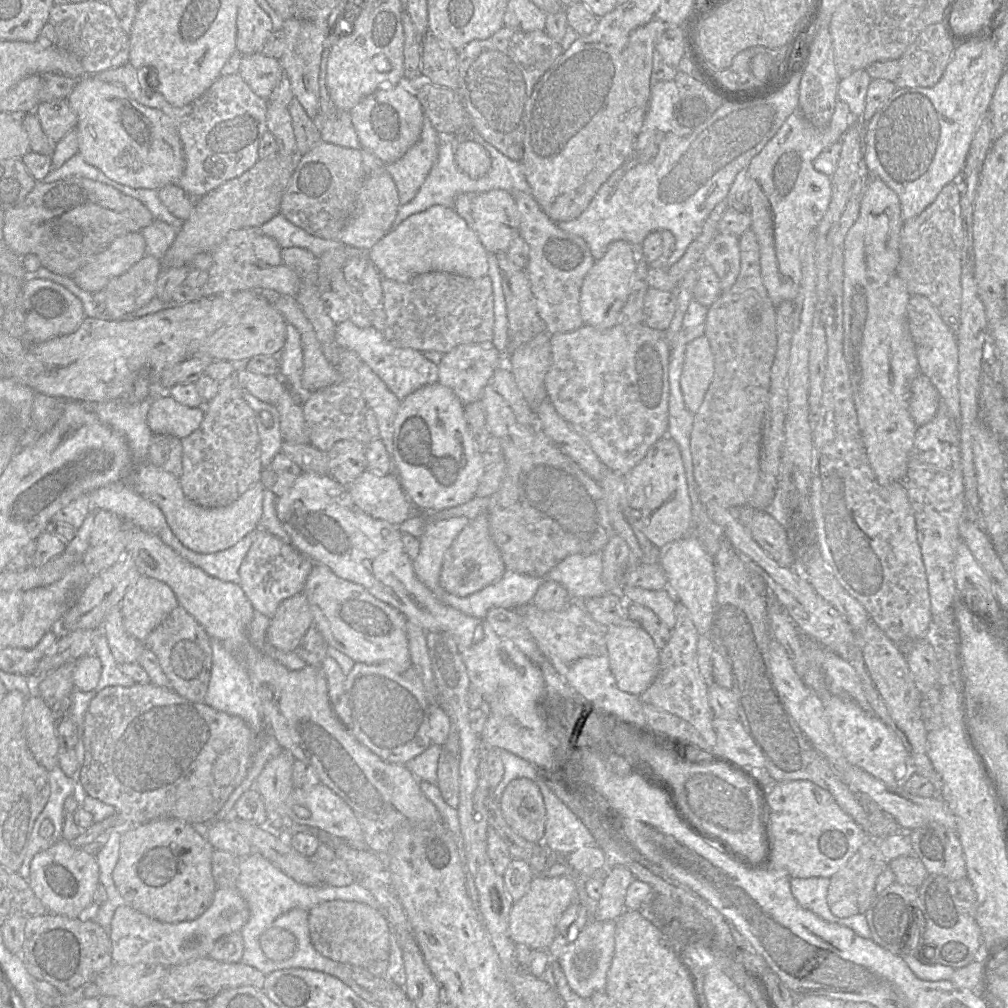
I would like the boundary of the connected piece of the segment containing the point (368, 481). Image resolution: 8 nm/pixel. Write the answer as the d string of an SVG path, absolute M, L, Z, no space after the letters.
M363 472L348 491L353 502L369 516L400 525L412 515L413 503L405 494L395 472Z

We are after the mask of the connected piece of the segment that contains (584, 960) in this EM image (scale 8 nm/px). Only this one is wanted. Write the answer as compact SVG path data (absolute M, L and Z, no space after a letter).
M577 878L576 900L583 905L587 912L587 924L578 937L565 946L557 961L565 974L570 988L579 996L589 998L593 993L605 991L607 973L615 950L615 921L598 921L595 919L596 902L587 894L583 878Z

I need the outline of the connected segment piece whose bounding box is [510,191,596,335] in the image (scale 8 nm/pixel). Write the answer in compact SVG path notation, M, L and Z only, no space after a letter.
M510 192L520 215L520 237L529 247L525 272L536 302L537 312L549 335L570 332L582 326L579 297L583 280L596 260L586 241L559 228L539 206L531 194Z

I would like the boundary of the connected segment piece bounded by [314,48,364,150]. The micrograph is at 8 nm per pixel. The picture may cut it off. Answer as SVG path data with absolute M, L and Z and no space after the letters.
M325 48L322 53L319 72L320 108L319 114L314 119L318 125L321 141L362 150L364 148L361 146L353 127L350 113L338 109L330 98L327 87L327 74L325 74L329 55L330 49Z

